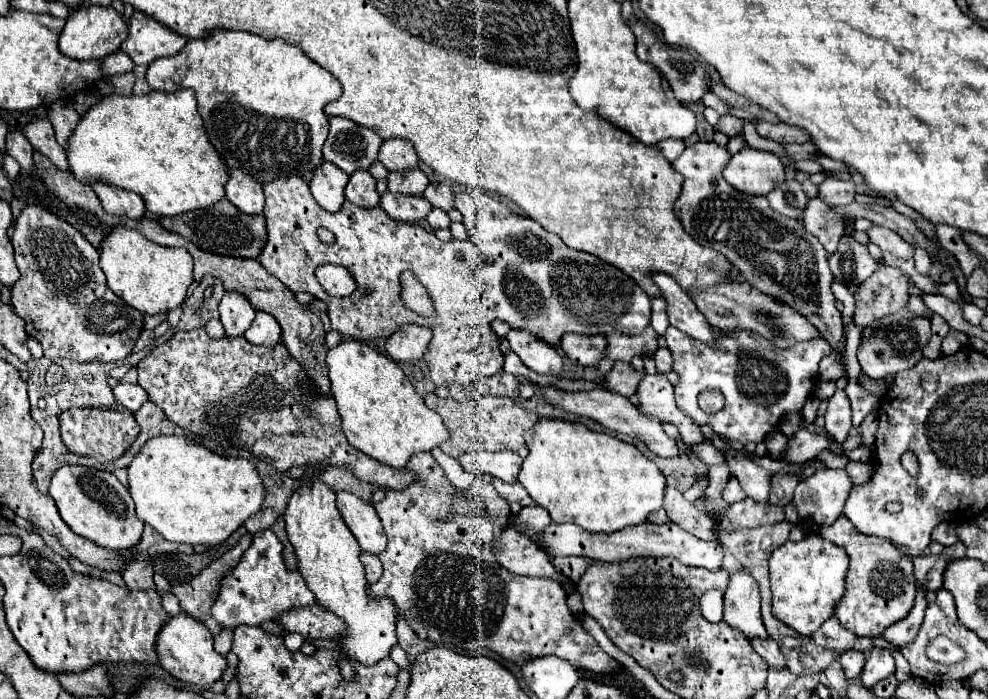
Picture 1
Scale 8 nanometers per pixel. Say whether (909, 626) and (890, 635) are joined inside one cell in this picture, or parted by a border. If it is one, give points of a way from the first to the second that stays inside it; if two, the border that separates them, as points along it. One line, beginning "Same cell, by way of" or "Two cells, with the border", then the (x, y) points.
Same cell, by way of (900, 629)

